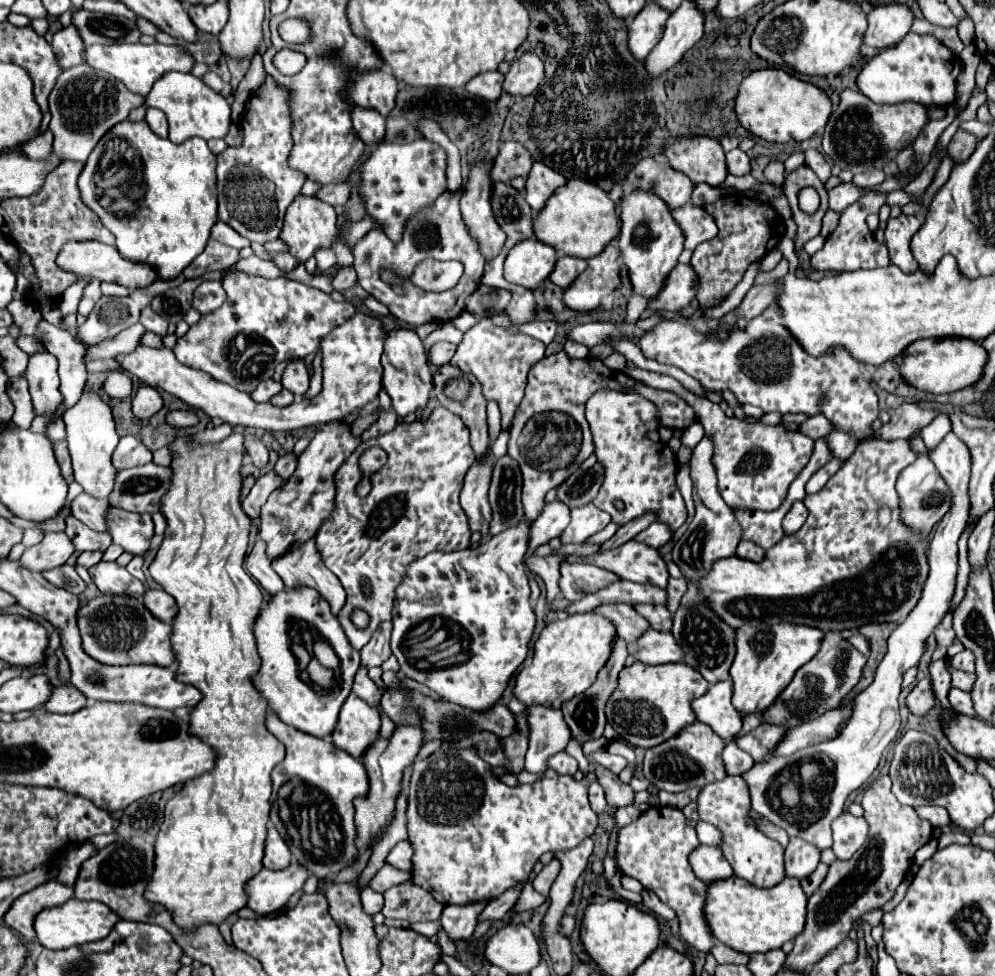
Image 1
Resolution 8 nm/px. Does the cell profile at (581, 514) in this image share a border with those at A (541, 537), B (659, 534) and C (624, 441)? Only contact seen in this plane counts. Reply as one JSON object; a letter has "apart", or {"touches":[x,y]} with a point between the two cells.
{"A":{"touches":[567,524]},"B":"apart","C":{"touches":[602,509]}}

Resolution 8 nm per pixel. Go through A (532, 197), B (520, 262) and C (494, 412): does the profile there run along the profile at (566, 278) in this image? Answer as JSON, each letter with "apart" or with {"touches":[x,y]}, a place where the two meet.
{"A":"apart","B":{"touches":[554,267]},"C":"apart"}

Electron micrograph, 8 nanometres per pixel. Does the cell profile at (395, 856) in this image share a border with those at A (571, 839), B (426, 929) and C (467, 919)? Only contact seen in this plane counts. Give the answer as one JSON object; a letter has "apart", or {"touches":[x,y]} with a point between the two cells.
{"A":{"touches":[412,856]},"B":"apart","C":"apart"}

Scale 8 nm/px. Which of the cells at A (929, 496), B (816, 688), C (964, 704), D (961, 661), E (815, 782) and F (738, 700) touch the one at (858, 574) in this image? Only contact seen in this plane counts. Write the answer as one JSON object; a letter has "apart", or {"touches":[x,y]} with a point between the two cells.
{"A":{"touches":[899,504]},"B":{"touches":[832,630]},"C":"apart","D":"apart","E":{"touches":[923,584]},"F":{"touches":[782,621]}}

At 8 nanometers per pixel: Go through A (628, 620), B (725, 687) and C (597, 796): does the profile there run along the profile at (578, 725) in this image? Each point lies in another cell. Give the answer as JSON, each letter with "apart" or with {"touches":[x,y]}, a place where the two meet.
{"A":{"touches":[622,638]},"B":"apart","C":"apart"}

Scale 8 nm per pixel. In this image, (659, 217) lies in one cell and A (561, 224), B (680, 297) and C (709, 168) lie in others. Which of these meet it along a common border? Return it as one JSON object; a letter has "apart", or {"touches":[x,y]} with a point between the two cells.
{"A":{"touches":[620,229]},"B":{"touches":[664,283]},"C":"apart"}

